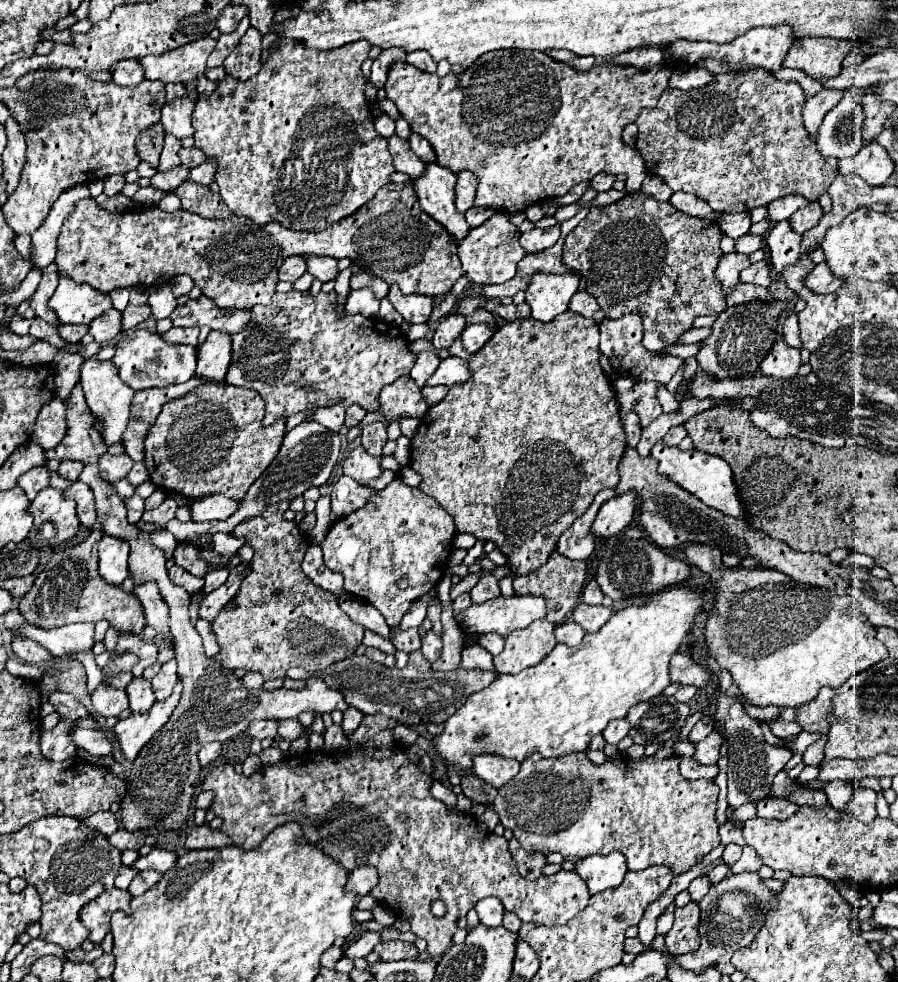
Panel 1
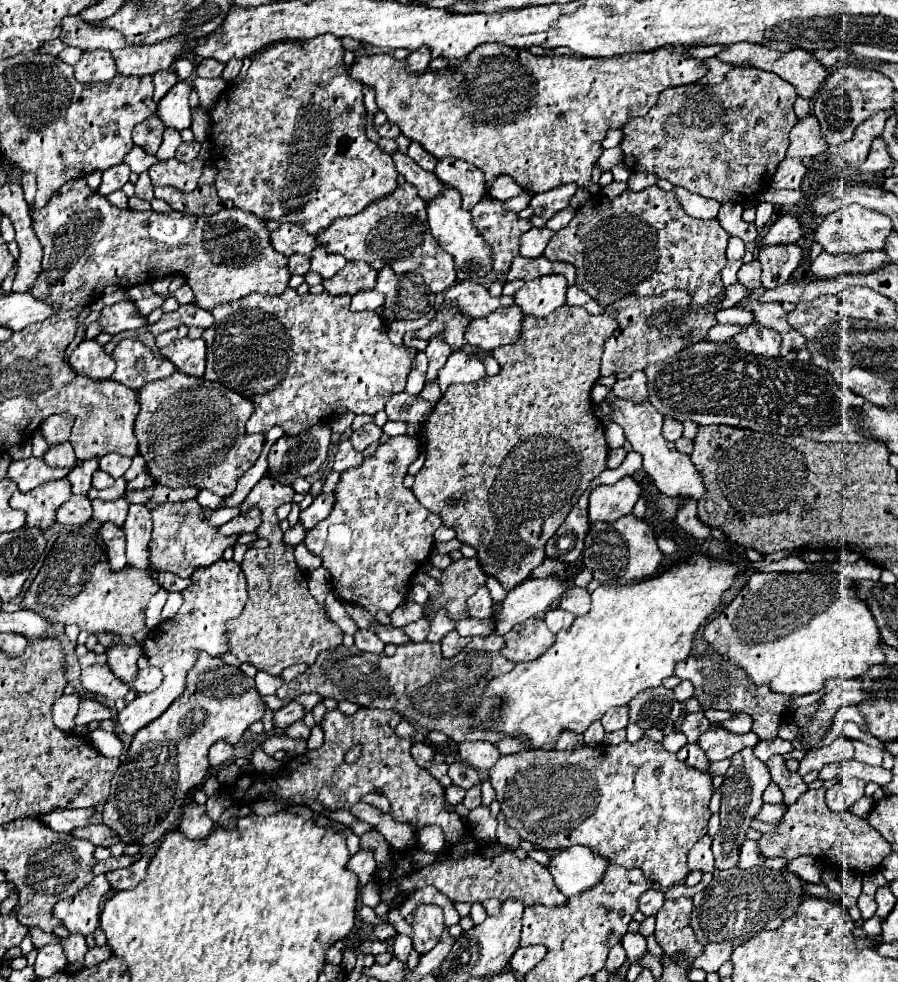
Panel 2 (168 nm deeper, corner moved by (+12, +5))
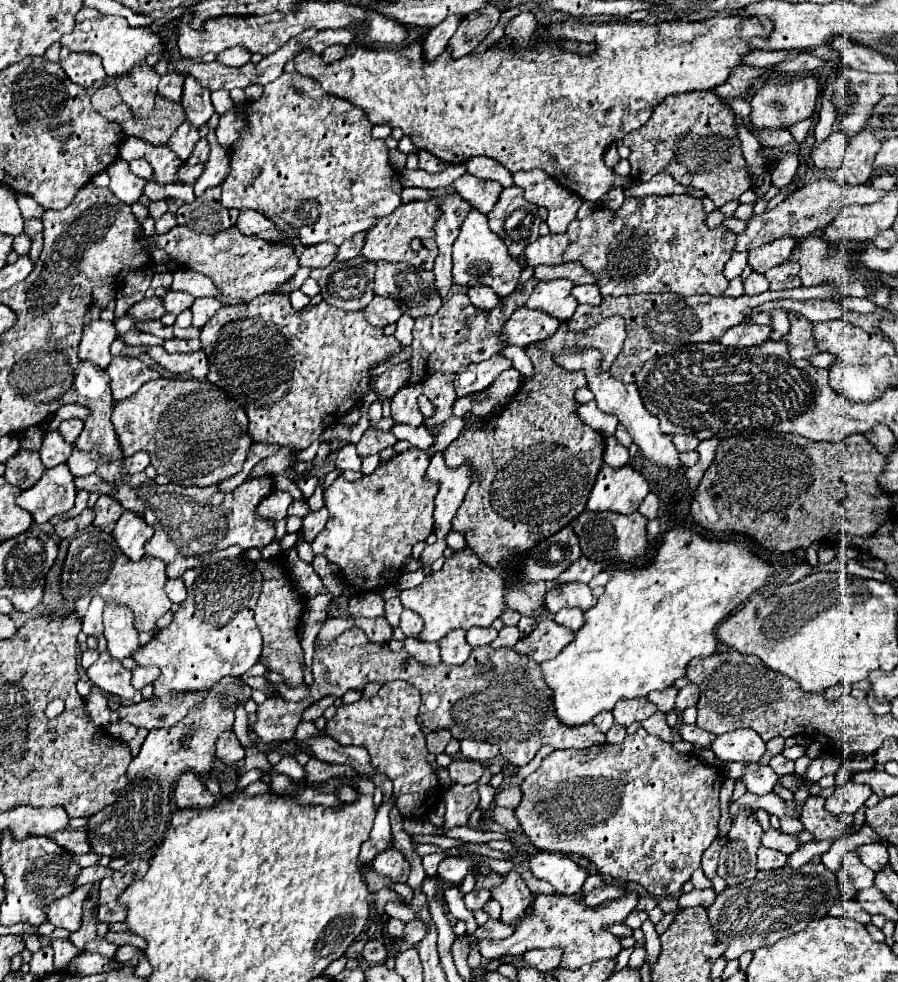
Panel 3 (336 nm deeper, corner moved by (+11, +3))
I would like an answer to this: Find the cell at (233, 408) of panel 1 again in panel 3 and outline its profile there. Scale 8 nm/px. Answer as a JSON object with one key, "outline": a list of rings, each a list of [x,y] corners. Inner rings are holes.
{"outline":[[[157,378],[153,382],[145,382],[133,398],[125,398],[115,404],[111,422],[119,436],[125,456],[133,456],[135,452],[147,452],[151,456],[151,466],[157,474],[169,478],[169,482],[179,486],[211,486],[223,478],[229,478],[241,472],[247,454],[251,450],[251,436],[247,434],[247,414],[245,410],[229,398],[221,388],[211,382],[199,380],[183,380],[183,378]]]}

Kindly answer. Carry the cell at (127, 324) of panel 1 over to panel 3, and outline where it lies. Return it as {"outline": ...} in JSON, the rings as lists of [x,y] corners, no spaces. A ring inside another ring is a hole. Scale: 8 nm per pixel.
{"outline":[[[169,290],[169,292],[163,296],[163,306],[165,306],[165,310],[167,310],[167,312],[173,312],[173,314],[179,314],[179,312],[187,310],[191,304],[193,304],[193,296],[187,294],[187,292]]]}

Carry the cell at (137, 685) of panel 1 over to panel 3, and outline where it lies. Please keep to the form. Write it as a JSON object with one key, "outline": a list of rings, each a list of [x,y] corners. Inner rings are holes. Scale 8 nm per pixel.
{"outline":[[[105,604],[103,624],[105,624],[107,650],[113,660],[123,662],[125,658],[131,658],[133,652],[139,650],[137,630],[133,626],[133,614],[129,608],[117,604],[113,606]]]}

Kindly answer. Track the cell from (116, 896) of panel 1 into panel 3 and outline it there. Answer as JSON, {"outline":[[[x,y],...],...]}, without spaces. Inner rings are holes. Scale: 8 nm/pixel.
{"outline":[[[99,882],[87,884],[87,886],[77,886],[73,890],[73,894],[45,906],[45,914],[51,924],[65,928],[69,932],[75,932],[81,926],[83,908],[85,908],[87,900],[91,900],[93,904],[99,900]]]}

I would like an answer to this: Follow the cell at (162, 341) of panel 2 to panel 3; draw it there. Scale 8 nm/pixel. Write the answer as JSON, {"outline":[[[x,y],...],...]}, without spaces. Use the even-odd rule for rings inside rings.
{"outline":[[[173,338],[173,340],[165,340],[163,348],[167,352],[193,352],[193,350],[199,350],[201,344],[199,344],[199,340],[179,340],[179,338]]]}

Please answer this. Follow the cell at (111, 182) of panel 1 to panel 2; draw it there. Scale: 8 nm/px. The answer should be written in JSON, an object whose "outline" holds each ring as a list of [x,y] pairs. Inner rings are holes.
{"outline":[[[122,162],[122,164],[118,164],[118,166],[108,168],[108,170],[104,172],[104,176],[102,176],[102,184],[100,184],[100,188],[98,188],[98,194],[108,196],[110,192],[120,190],[120,188],[128,182],[128,178],[130,178],[130,168],[128,168],[128,164]]]}

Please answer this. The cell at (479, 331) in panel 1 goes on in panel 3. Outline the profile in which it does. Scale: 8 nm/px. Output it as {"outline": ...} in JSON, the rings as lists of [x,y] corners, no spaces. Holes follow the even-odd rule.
{"outline":[[[517,308],[511,318],[503,324],[503,328],[497,332],[499,340],[507,346],[529,346],[533,342],[541,342],[549,338],[561,322],[545,312],[529,310],[529,308]]]}

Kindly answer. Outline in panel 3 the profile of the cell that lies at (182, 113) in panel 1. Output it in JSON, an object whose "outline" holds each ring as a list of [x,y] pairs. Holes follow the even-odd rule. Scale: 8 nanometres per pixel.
{"outline":[[[187,76],[185,78],[185,84],[183,84],[183,96],[181,96],[181,106],[185,110],[185,120],[199,128],[203,126],[211,114],[213,114],[213,104],[211,104],[211,98],[209,98],[209,90],[205,90],[199,82],[195,82],[193,76]]]}

